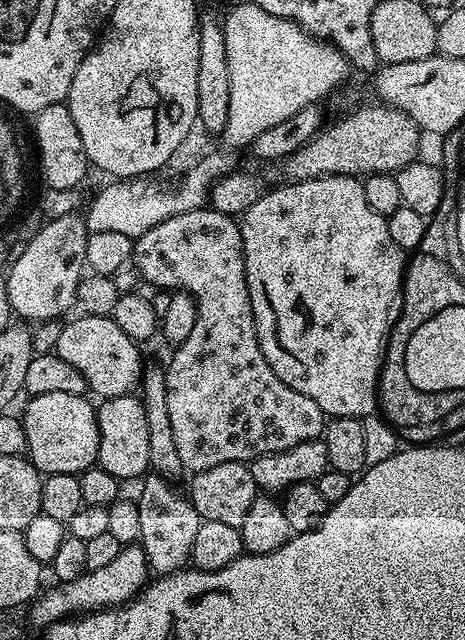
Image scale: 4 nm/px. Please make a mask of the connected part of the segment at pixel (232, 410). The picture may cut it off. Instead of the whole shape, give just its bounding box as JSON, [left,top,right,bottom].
[136,209,327,473]

